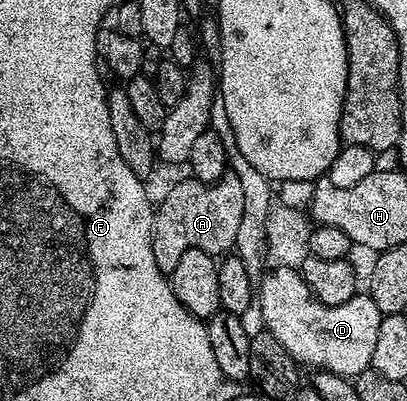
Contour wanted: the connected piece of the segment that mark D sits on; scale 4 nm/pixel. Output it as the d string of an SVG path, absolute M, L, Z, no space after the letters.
M276 267L273 271L264 275L258 285L257 308L261 310L264 327L285 345L296 363L350 378L370 369L382 318L371 296L359 292L339 306L321 304L298 269Z

